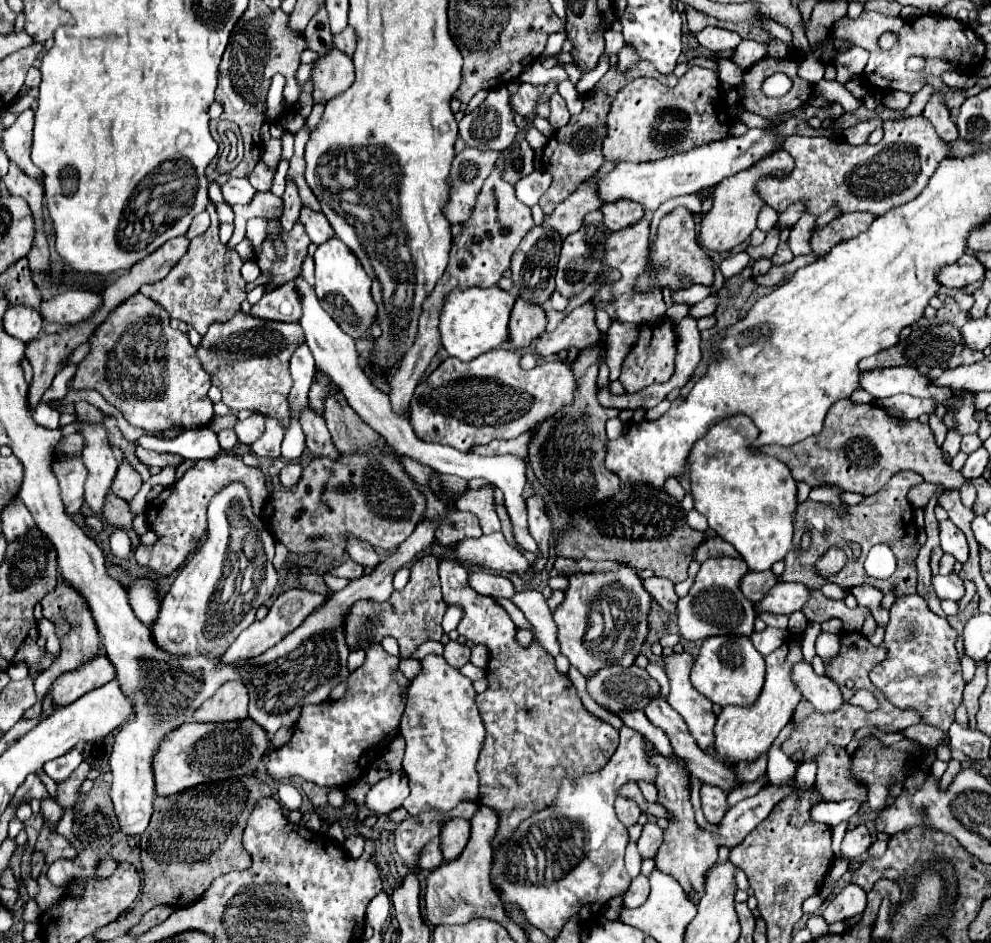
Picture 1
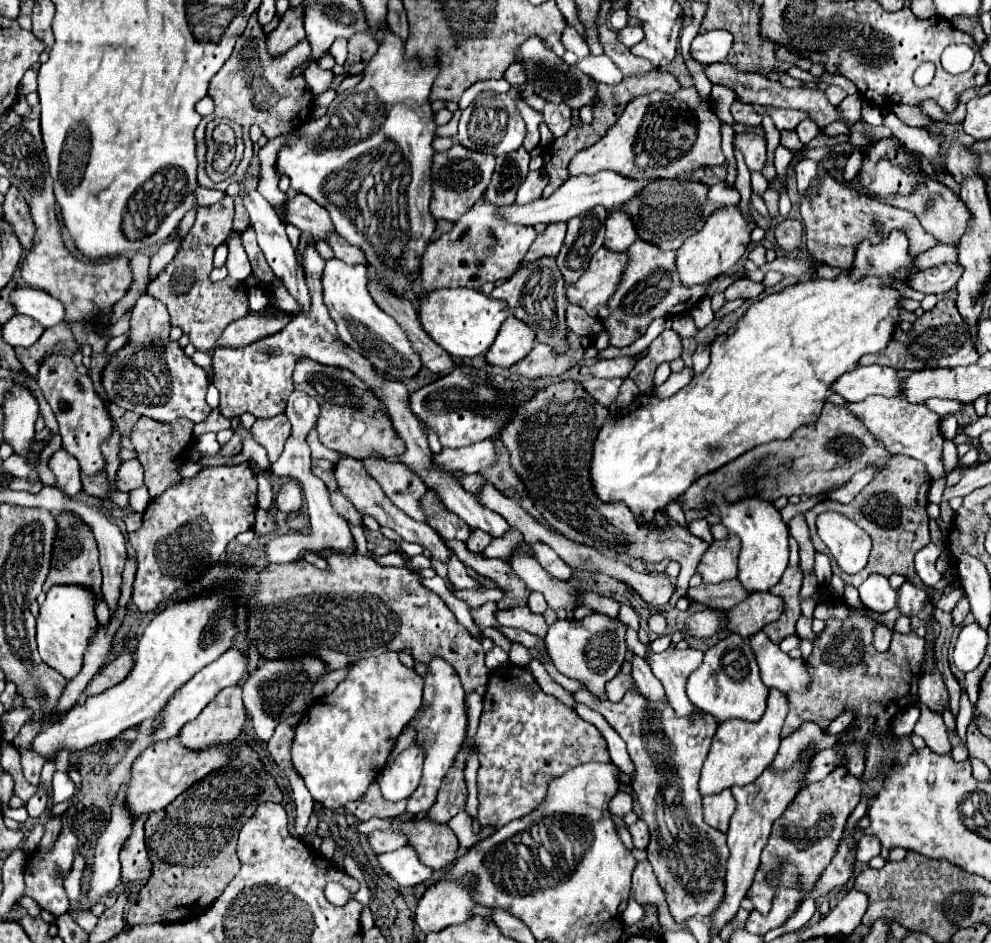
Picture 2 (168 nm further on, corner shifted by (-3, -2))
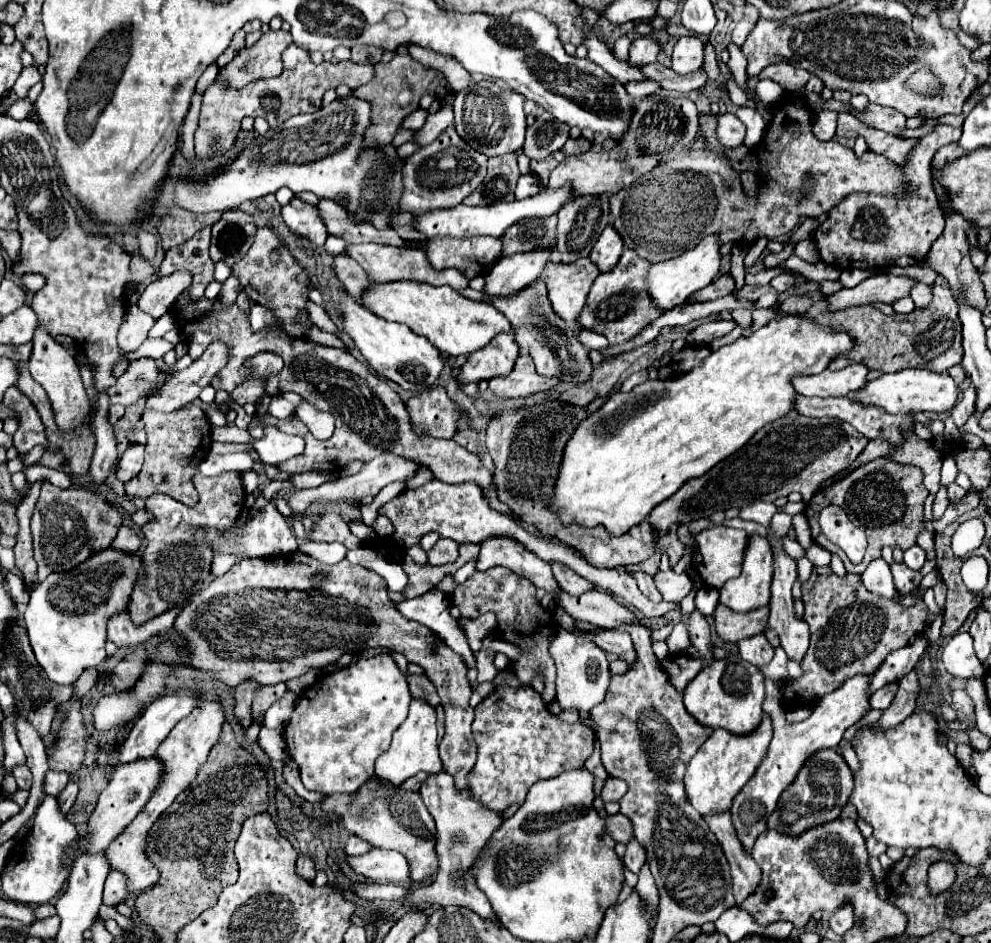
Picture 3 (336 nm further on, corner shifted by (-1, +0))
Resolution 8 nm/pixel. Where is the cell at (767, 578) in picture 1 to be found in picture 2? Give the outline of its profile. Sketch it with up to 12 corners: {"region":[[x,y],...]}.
{"region":[[725,580],[697,586],[689,596],[705,606],[731,610],[749,592],[741,582]]}

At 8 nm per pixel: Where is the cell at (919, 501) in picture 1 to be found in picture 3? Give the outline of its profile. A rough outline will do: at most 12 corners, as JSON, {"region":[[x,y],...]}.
{"region":[[975,388],[951,410],[955,426],[963,426],[975,414]]}

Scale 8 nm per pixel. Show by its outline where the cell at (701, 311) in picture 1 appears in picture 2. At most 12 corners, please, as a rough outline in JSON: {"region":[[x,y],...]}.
{"region":[[751,278],[727,286],[725,300],[759,298],[765,286]]}

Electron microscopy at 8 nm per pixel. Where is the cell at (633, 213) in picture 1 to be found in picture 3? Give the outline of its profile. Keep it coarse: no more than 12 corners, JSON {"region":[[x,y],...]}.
{"region":[[609,224],[589,258],[609,272],[621,258],[623,240]]}

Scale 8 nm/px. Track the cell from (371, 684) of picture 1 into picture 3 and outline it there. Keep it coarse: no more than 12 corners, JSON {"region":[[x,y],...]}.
{"region":[[387,654],[319,678],[283,730],[303,786],[353,794],[407,718]]}

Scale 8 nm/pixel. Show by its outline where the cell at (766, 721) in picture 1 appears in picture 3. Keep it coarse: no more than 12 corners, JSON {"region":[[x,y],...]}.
{"region":[[769,716],[751,736],[721,728],[687,764],[701,816],[729,810],[765,758]]}

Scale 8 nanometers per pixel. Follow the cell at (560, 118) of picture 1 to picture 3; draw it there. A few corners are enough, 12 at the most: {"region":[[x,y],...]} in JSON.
{"region":[[549,112],[527,128],[523,154],[543,160],[569,140]]}

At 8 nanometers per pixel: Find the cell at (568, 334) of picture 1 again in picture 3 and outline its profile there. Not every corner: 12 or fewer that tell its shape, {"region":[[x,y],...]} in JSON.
{"region":[[525,352],[511,374],[493,378],[489,390],[499,398],[525,398],[549,392],[559,380],[535,372]]}

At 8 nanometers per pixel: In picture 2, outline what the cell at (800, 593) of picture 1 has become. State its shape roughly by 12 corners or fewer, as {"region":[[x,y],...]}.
{"region":[[757,592],[727,612],[729,632],[743,638],[775,622],[785,600]]}

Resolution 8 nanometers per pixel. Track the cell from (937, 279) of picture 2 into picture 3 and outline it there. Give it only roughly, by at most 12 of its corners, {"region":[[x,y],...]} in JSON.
{"region":[[875,274],[827,296],[827,310],[909,296],[915,282]]}

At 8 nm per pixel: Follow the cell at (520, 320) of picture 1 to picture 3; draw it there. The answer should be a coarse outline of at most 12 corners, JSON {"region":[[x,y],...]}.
{"region":[[511,334],[467,356],[459,384],[507,376],[519,356]]}

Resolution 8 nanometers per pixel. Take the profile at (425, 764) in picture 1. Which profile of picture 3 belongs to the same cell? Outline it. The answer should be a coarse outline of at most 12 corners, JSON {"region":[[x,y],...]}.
{"region":[[451,774],[419,792],[437,824],[439,868],[401,904],[455,904],[495,918],[471,866],[503,824]]}

